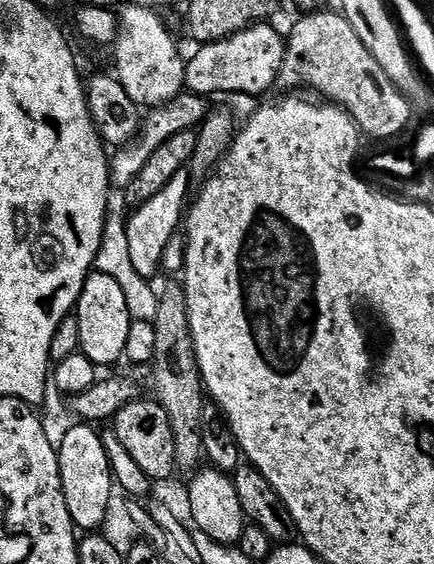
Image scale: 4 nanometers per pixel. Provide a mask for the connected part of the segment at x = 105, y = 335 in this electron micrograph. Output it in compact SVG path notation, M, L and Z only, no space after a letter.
M90 273L85 280L83 291L77 300L75 316L79 323L79 353L85 356L96 367L113 365L125 356L127 337L133 323L133 316L127 311L126 298L123 289L109 275Z

